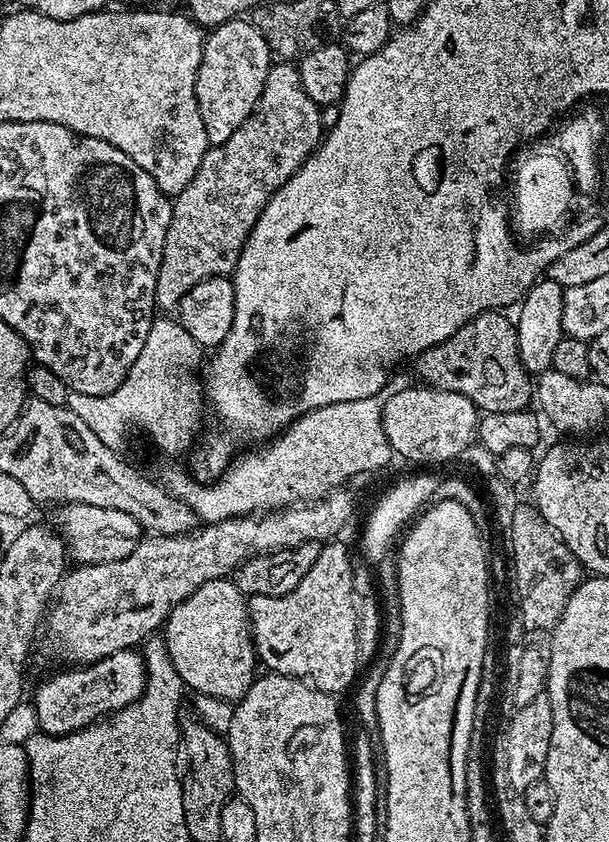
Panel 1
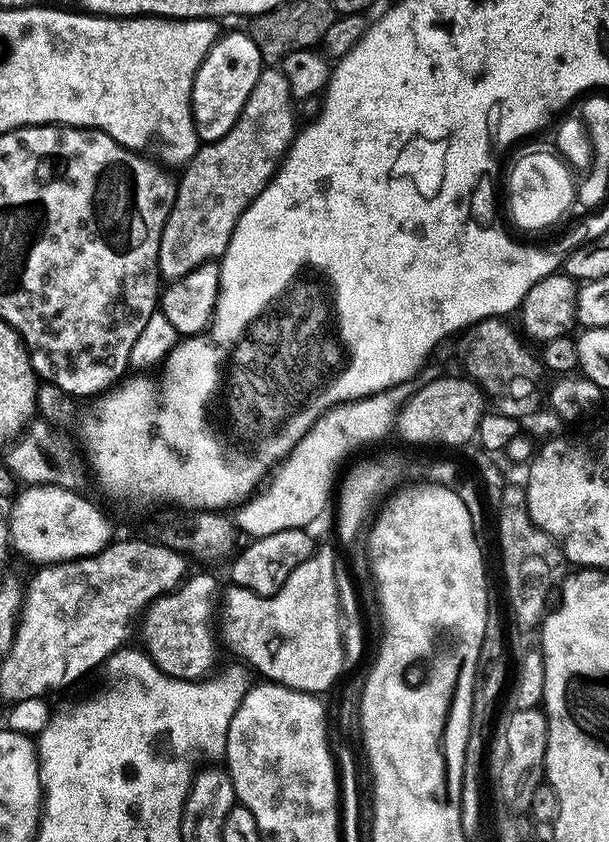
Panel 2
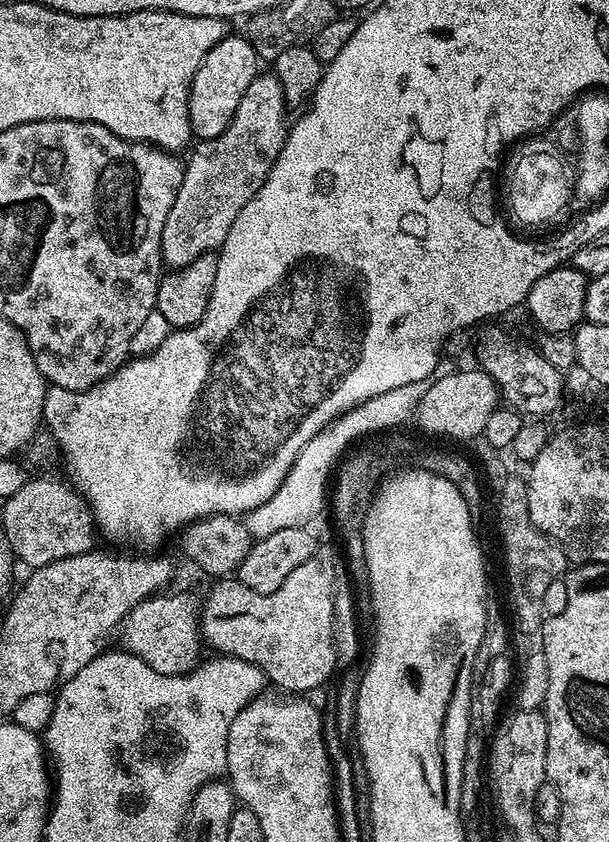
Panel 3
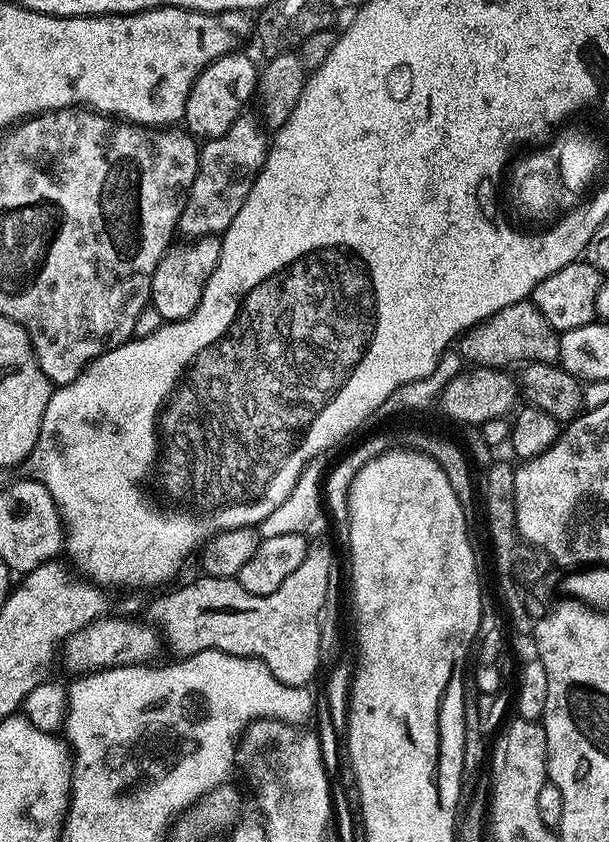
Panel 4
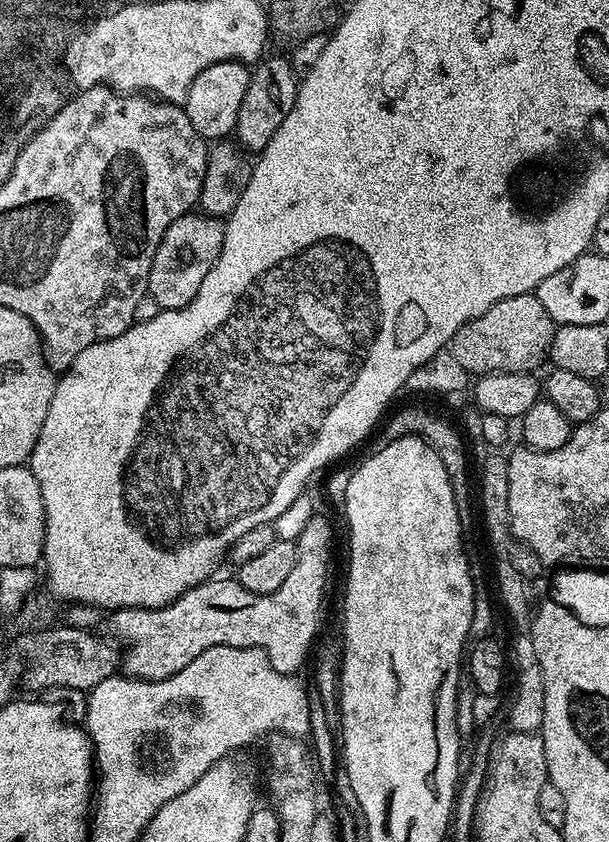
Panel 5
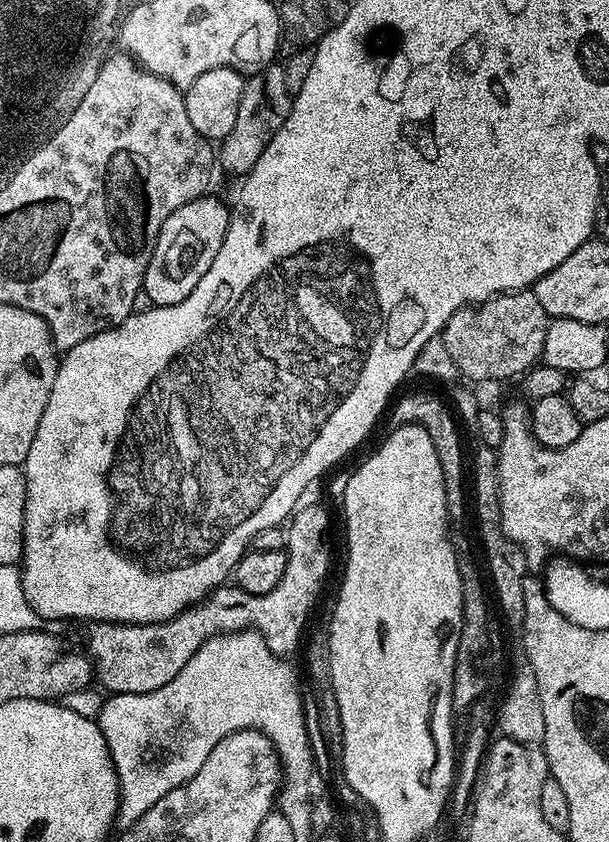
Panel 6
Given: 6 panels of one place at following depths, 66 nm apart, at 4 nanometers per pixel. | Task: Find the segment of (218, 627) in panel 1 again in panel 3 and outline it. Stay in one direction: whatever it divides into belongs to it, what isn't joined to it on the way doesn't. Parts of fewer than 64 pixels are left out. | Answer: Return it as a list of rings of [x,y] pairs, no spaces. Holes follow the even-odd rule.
[[[176,592],[173,596],[157,594],[143,600],[120,624],[118,629],[119,647],[123,651],[140,656],[146,666],[158,670],[158,674],[167,676],[185,676],[197,664],[201,663],[200,617],[202,604],[188,592]]]

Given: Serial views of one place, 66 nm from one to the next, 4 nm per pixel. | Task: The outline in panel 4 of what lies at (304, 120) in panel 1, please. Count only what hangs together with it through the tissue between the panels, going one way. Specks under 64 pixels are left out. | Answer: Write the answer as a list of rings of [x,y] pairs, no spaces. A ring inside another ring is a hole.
[[[240,115],[230,130],[226,130],[226,134],[200,144],[198,172],[194,174],[194,182],[184,199],[180,215],[178,232],[184,235],[181,237],[219,237],[230,226],[230,222],[234,222],[238,210],[242,210],[242,202],[246,202],[246,194],[250,194],[266,162],[270,143],[265,125],[248,115]]]

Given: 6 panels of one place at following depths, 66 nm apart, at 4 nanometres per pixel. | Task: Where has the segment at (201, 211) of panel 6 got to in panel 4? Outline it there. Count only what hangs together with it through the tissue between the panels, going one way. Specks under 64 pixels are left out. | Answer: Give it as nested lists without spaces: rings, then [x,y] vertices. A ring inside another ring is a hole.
[[[201,236],[189,239],[187,242],[173,243],[152,275],[151,307],[158,310],[161,321],[184,320],[198,306],[202,298],[202,290],[214,274],[220,257],[220,240],[214,236]]]

